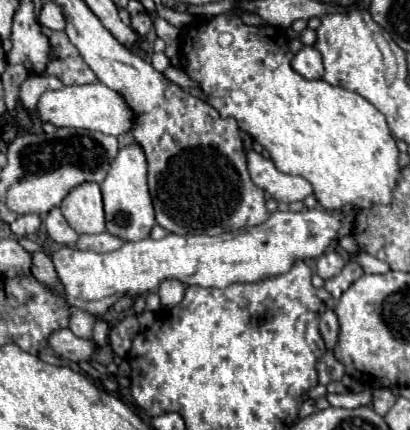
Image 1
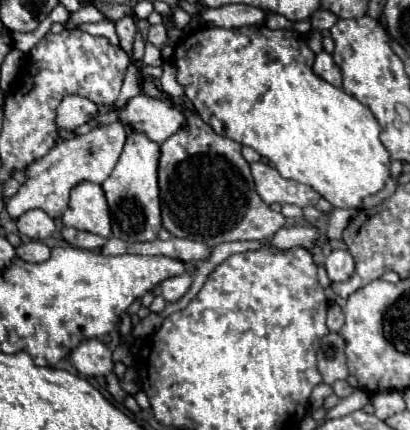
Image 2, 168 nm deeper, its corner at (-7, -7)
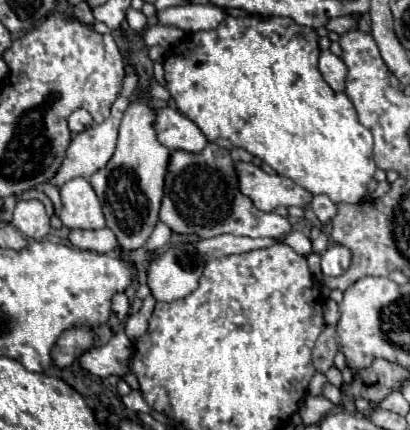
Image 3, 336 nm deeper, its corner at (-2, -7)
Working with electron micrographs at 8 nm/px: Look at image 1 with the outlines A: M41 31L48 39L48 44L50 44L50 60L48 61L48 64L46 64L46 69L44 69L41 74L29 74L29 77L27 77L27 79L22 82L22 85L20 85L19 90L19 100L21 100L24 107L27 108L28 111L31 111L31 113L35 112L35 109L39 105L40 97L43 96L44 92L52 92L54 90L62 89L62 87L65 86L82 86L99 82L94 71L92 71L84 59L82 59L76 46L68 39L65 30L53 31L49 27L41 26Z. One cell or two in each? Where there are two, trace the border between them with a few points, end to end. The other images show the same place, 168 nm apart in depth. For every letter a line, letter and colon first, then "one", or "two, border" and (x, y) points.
A: two, border (40, 75), (53, 75), (65, 85)

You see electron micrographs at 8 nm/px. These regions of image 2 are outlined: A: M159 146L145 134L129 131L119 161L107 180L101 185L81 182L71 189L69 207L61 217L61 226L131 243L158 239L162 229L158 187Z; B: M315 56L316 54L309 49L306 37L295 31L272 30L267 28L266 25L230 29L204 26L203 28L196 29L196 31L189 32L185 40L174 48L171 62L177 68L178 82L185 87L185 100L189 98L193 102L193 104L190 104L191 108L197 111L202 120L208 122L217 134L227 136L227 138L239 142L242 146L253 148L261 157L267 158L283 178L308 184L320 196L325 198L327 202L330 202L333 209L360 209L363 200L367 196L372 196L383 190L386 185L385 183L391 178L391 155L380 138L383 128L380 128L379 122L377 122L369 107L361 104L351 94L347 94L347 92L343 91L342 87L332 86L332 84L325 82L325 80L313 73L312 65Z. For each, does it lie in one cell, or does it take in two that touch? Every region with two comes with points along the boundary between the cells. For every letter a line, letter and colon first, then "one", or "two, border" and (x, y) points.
A: two, border (101, 185), (109, 211), (112, 236)
B: one

